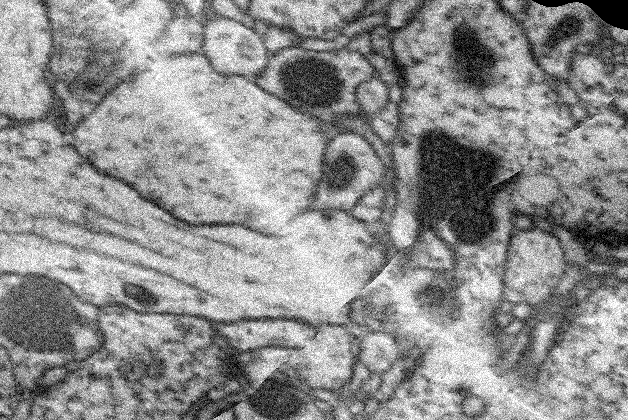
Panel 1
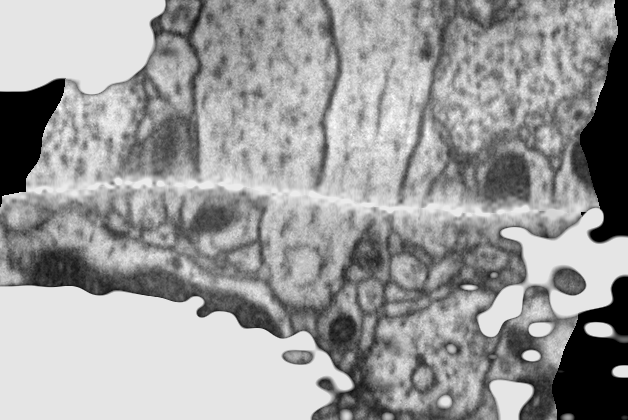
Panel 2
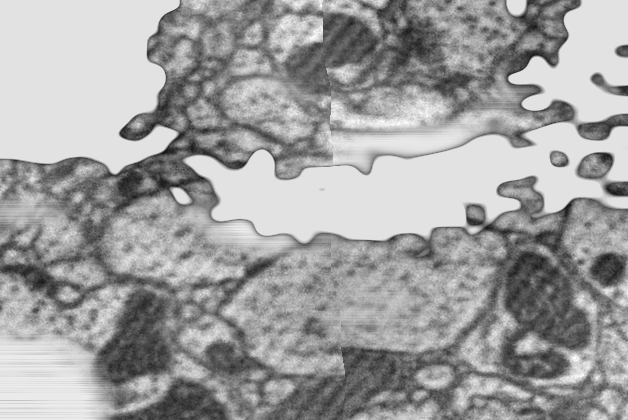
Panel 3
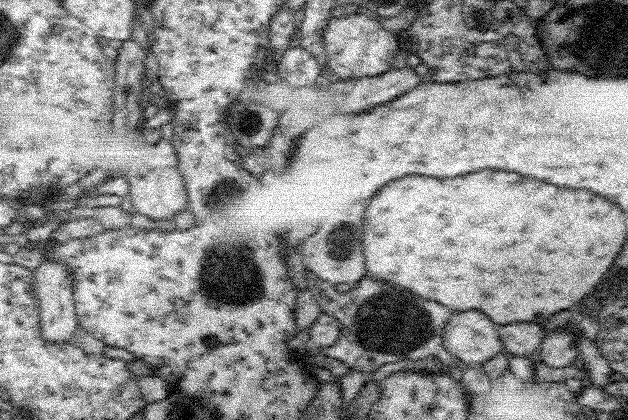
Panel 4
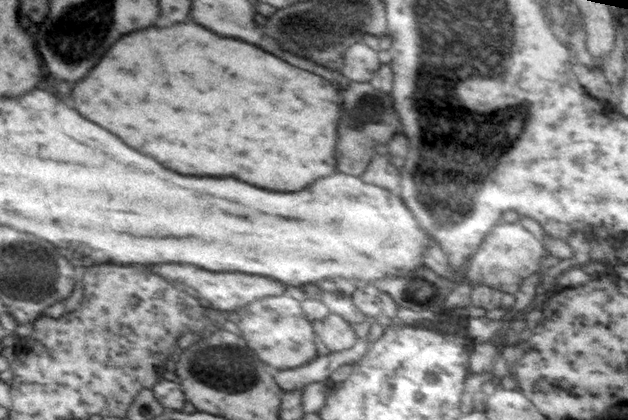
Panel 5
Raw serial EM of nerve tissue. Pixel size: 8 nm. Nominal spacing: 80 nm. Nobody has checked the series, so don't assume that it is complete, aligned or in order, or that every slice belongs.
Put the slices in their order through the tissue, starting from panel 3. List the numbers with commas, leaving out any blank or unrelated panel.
3, 5, 2, 1, 4

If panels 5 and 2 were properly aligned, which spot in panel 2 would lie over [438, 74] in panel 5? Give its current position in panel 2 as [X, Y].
[132, 283]

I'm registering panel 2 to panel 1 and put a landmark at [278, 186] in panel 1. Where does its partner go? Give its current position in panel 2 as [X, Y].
[283, 166]

